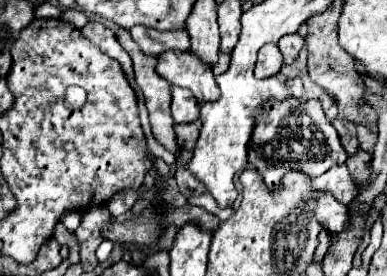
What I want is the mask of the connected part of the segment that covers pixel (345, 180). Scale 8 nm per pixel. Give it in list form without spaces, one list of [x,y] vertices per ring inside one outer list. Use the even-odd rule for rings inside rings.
[[[345,163],[341,165],[335,165],[329,171],[319,176],[318,179],[312,180],[312,187],[315,190],[328,190],[341,204],[348,206],[353,197],[358,194],[357,186],[351,179],[351,175],[348,171]]]

